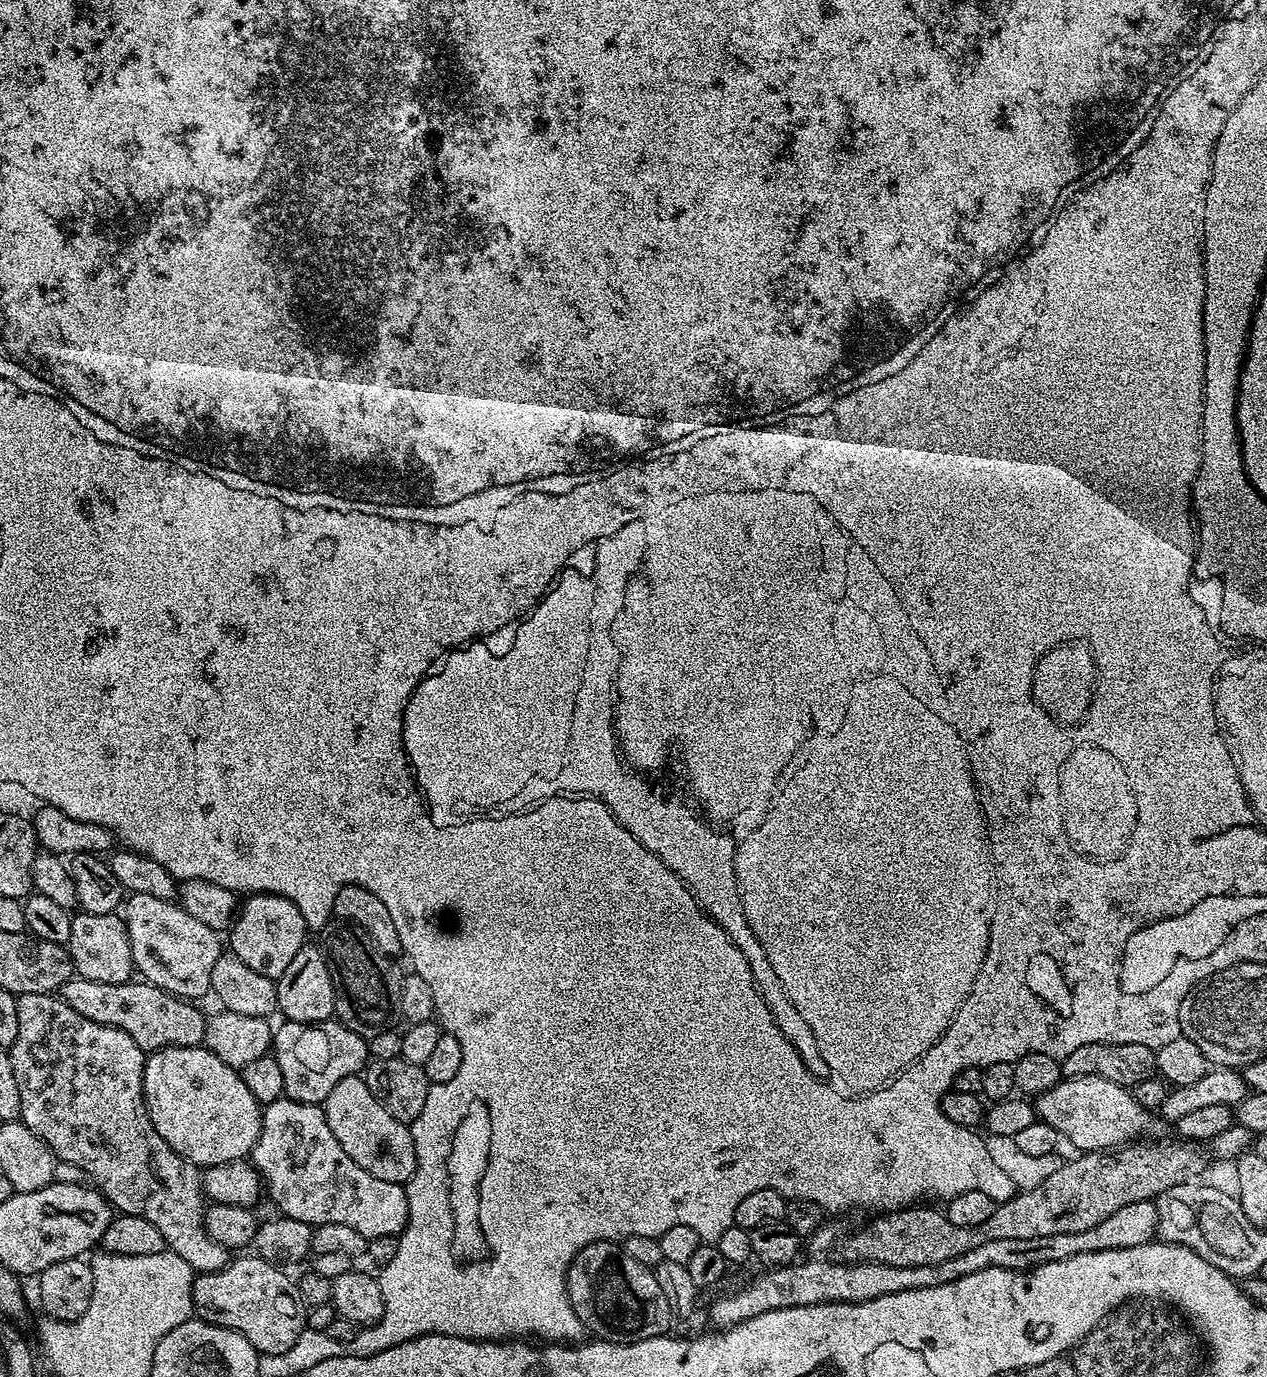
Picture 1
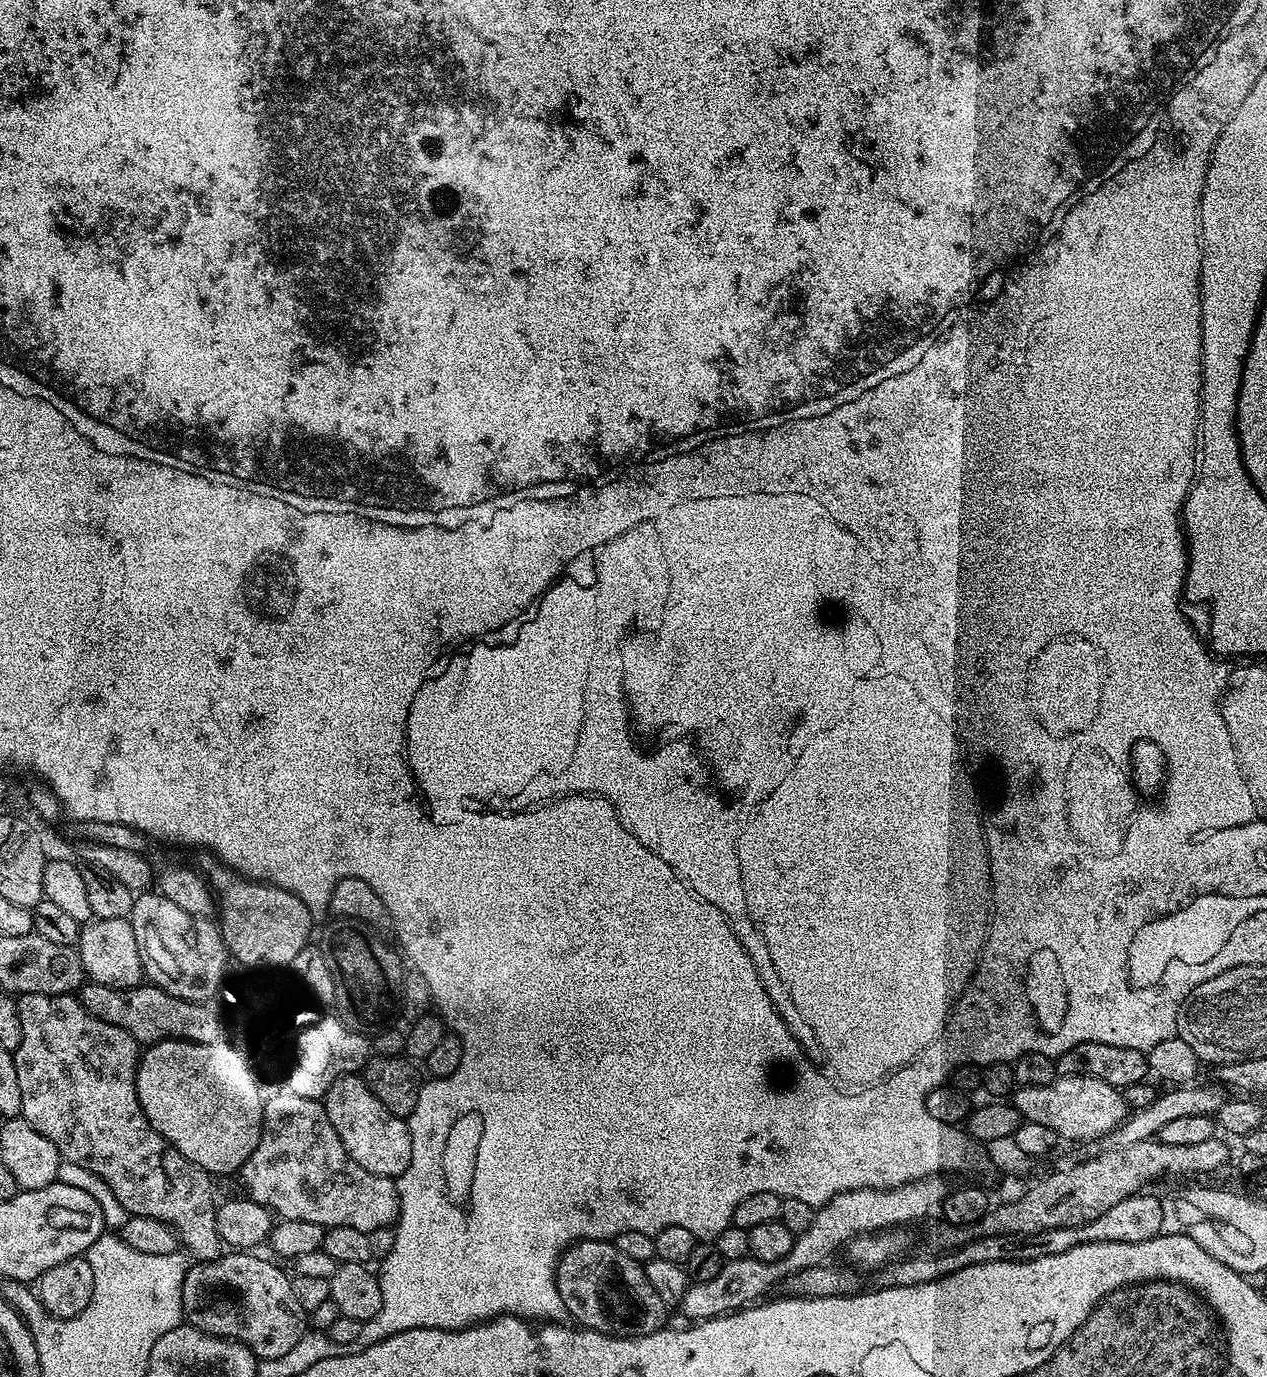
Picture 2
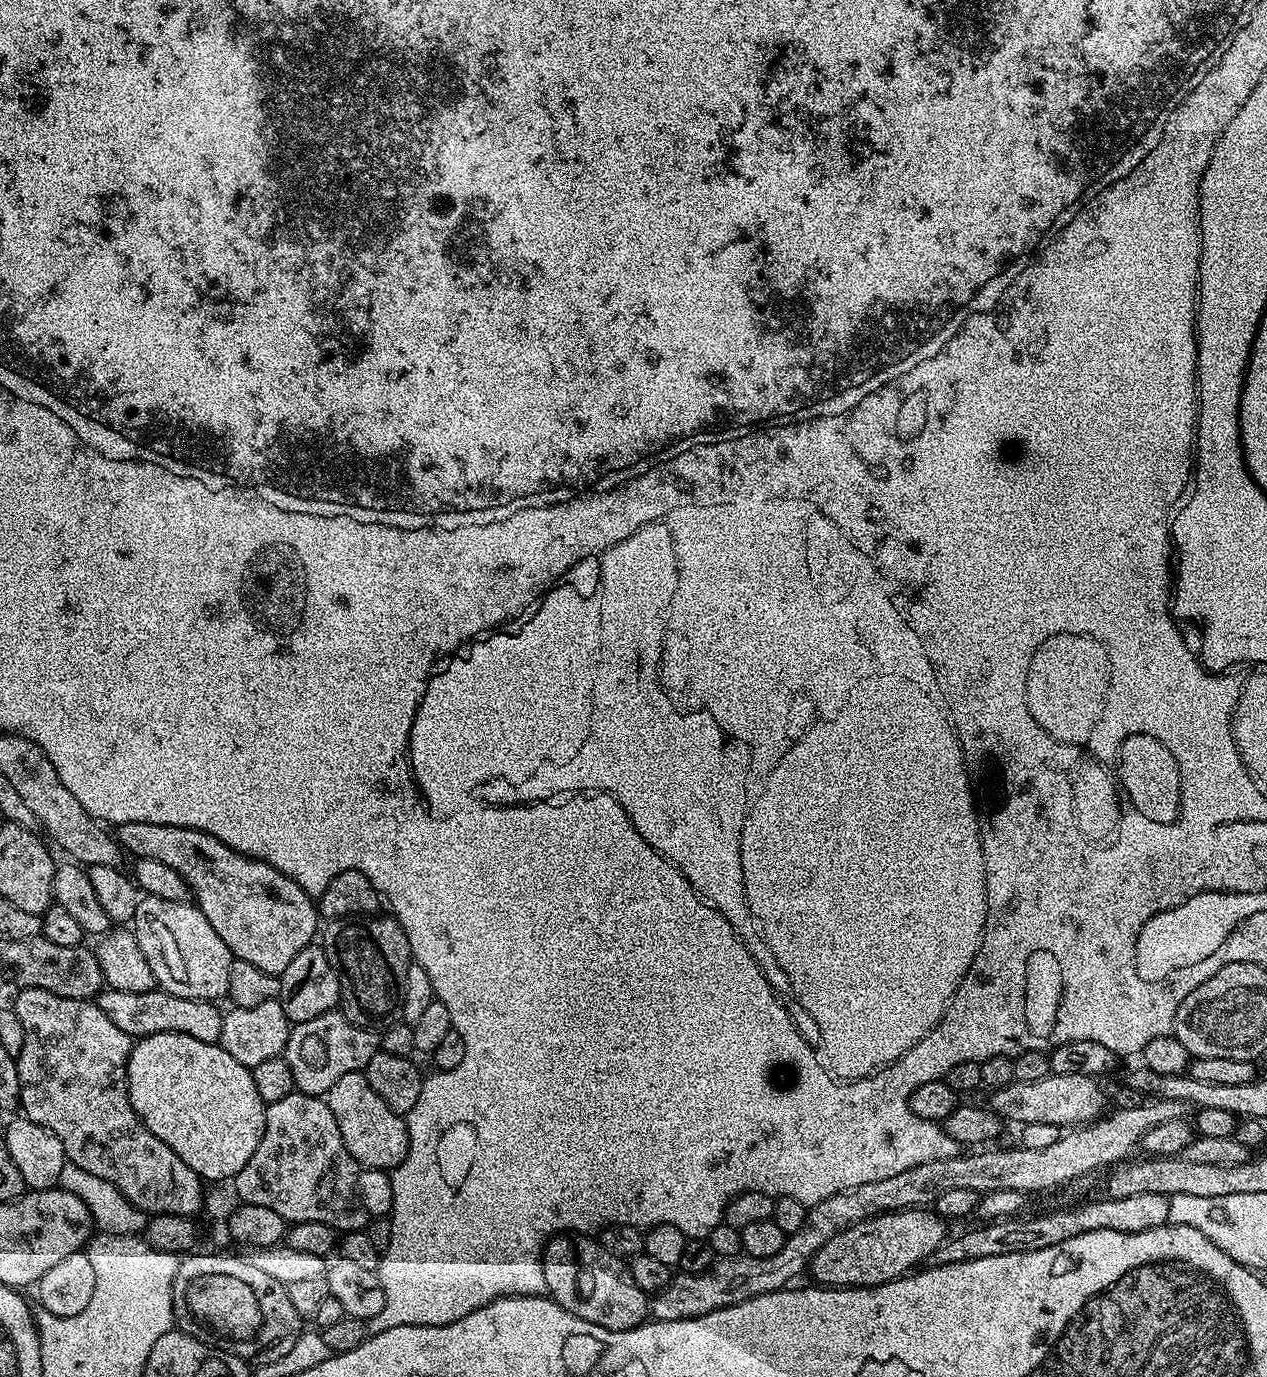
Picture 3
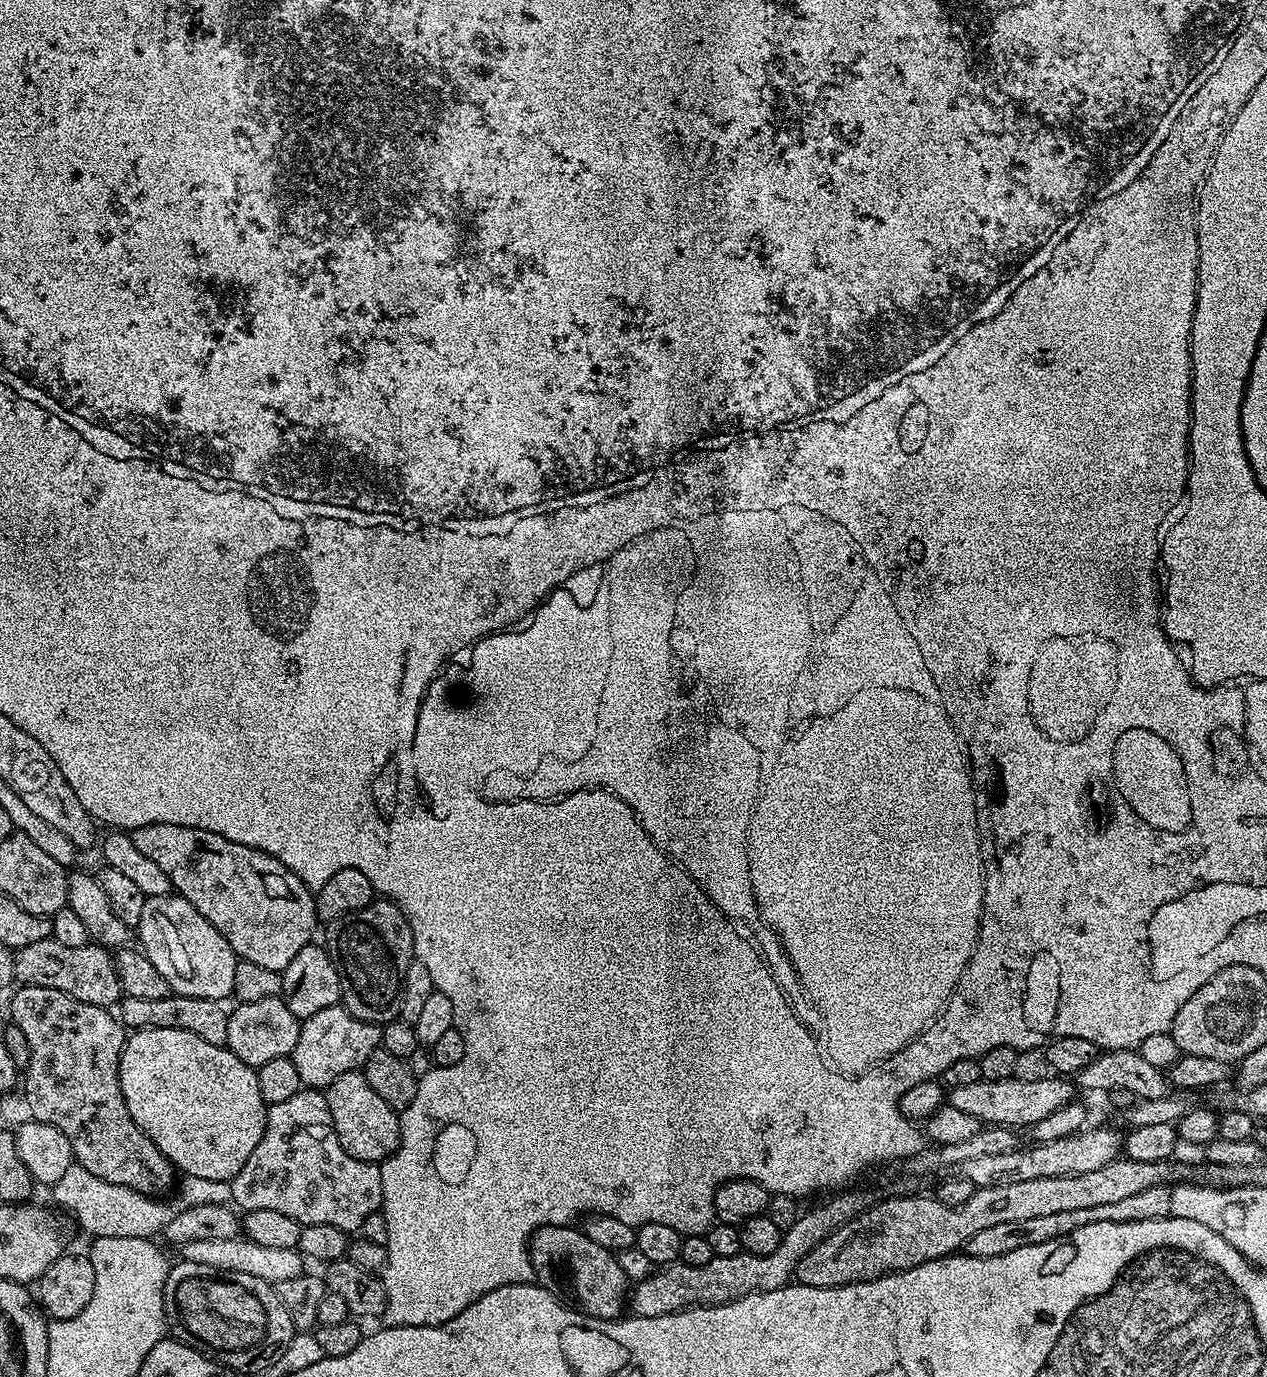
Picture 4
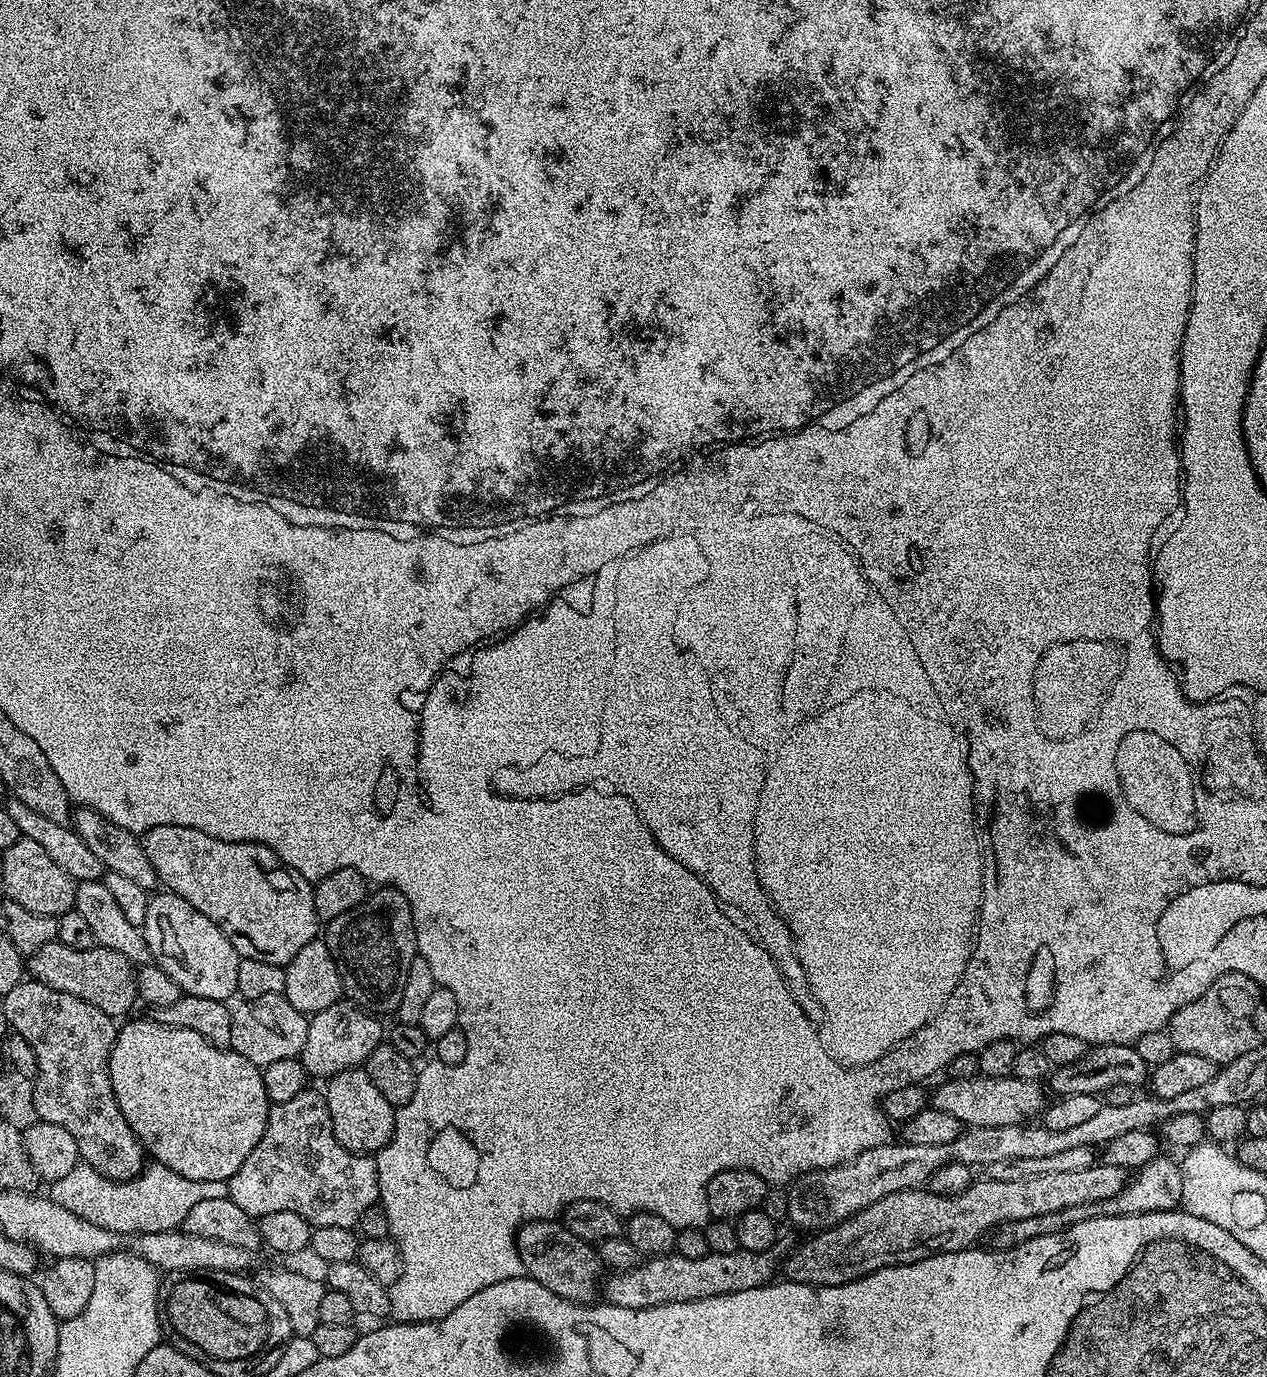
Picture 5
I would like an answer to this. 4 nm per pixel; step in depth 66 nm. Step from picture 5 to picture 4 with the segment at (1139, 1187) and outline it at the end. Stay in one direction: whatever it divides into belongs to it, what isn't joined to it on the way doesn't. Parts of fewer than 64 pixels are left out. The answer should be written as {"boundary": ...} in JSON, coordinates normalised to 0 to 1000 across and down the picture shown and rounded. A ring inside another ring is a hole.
{"boundary":[[[916,861],[901,864],[901,867],[894,867],[886,873],[879,873],[877,876],[863,876],[860,879],[838,879],[836,882],[822,882],[819,885],[810,885],[807,887],[791,887],[781,892],[772,893],[769,899],[761,903],[760,911],[769,914],[788,914],[797,911],[797,908],[807,908],[807,905],[819,905],[822,902],[832,902],[843,898],[851,890],[860,890],[860,887],[901,887],[913,886],[923,881],[924,865]]]}

